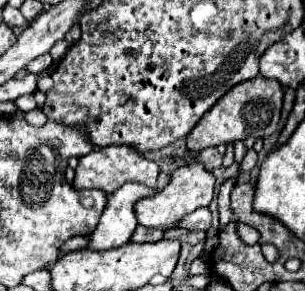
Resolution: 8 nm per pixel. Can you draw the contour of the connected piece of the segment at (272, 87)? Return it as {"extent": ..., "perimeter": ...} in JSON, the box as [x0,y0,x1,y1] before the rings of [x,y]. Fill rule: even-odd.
{"extent":[187,76,283,152],"perimeter":[[[257,76],[249,82],[237,84],[209,112],[205,112],[205,116],[189,132],[187,150],[199,152],[209,146],[245,140],[247,136],[269,138],[277,130],[279,116],[281,116],[281,104],[283,104],[283,86],[277,84],[277,80],[265,80],[263,76]]]}

